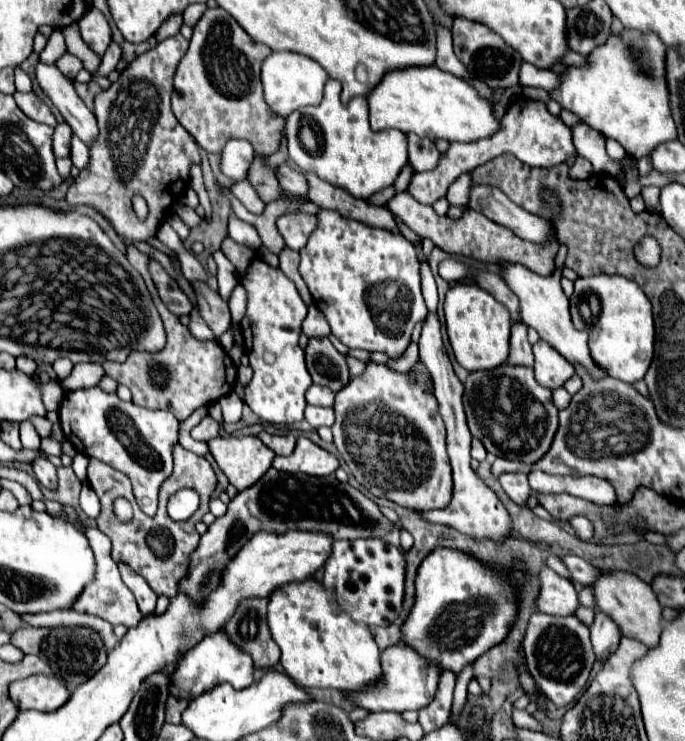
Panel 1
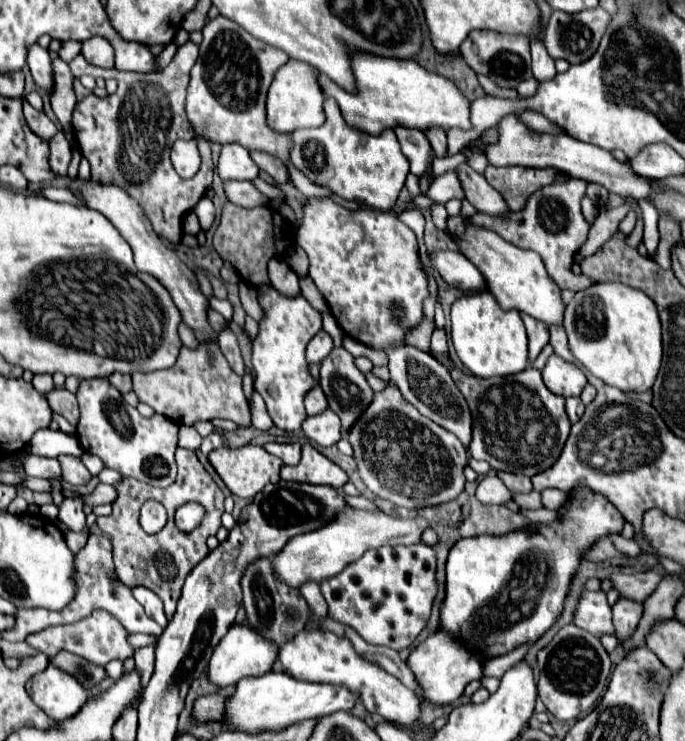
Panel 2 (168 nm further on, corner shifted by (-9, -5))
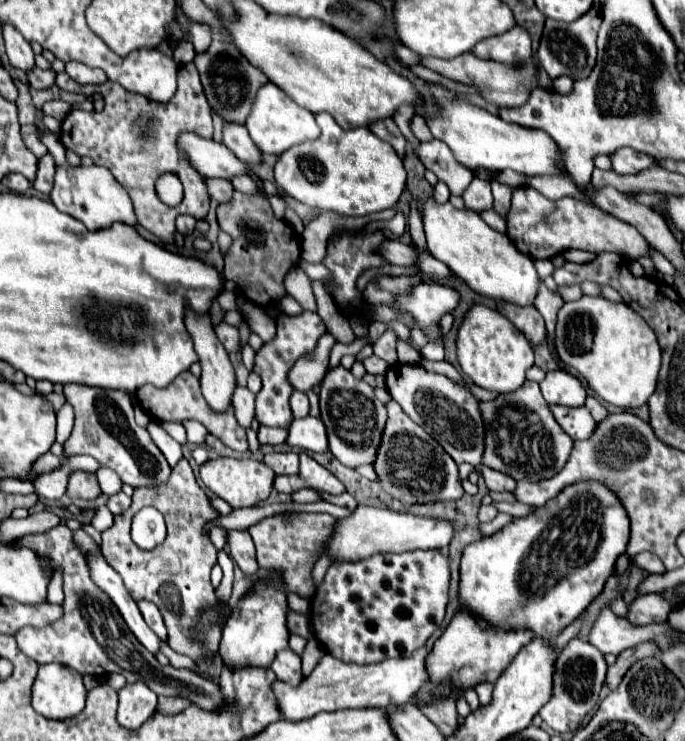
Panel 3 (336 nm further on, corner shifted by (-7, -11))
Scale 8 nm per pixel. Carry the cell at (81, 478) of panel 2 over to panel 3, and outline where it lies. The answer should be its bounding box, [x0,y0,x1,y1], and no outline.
[67,471,101,499]

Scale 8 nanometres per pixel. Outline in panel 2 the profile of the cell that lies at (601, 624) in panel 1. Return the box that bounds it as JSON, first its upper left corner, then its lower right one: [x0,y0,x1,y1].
[613,597,643,643]

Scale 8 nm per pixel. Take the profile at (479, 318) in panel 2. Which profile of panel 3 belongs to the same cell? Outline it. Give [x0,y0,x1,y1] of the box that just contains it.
[455,305,533,393]

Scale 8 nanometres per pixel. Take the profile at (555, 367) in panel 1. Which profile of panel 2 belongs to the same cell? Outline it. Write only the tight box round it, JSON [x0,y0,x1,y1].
[543,355,587,397]

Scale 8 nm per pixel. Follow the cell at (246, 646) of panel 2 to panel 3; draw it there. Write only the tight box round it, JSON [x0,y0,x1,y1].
[219,579,289,669]

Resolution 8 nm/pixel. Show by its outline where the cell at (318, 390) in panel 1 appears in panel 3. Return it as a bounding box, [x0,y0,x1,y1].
[289,391,311,417]

